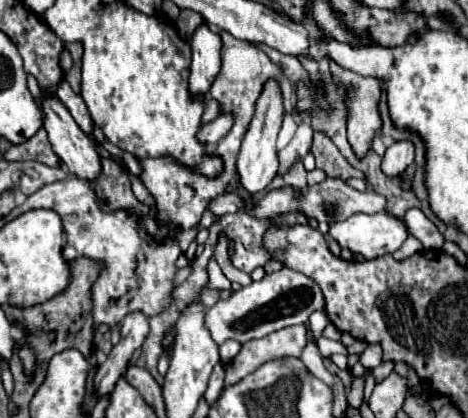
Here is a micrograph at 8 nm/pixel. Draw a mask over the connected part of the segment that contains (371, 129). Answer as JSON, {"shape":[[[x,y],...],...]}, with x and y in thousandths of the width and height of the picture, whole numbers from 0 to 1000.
{"shape":[[[701,146],[709,184],[718,199],[739,208],[744,222],[744,337],[761,371],[782,371],[799,323],[812,313],[816,289],[808,275],[808,232],[812,194],[808,189],[769,189],[761,175],[718,160]]]}

